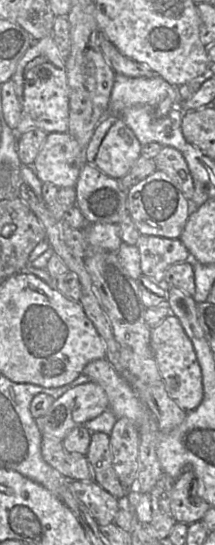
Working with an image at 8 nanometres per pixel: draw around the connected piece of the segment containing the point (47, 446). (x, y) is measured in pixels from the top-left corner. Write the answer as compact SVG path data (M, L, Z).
M93 381L79 384L55 399L47 413L35 419L43 435L41 444L43 459L65 478L92 481L93 471L86 456L67 451L62 445L62 440L71 429L82 426L87 421L94 419L109 409L108 407L106 392L99 384Z

